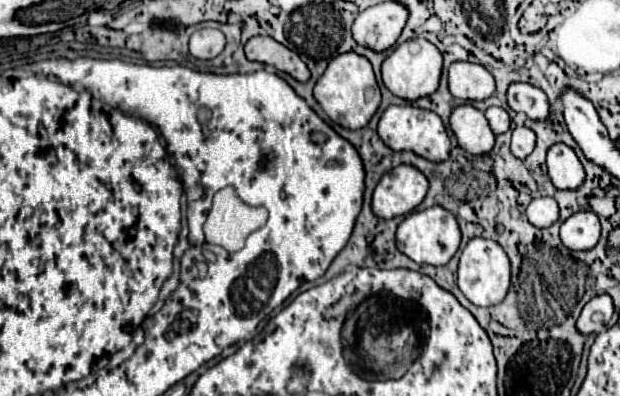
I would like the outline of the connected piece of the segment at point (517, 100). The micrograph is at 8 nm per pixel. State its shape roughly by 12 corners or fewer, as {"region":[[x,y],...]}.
{"region":[[510,84],[508,106],[530,120],[550,116],[548,96],[532,84]]}

